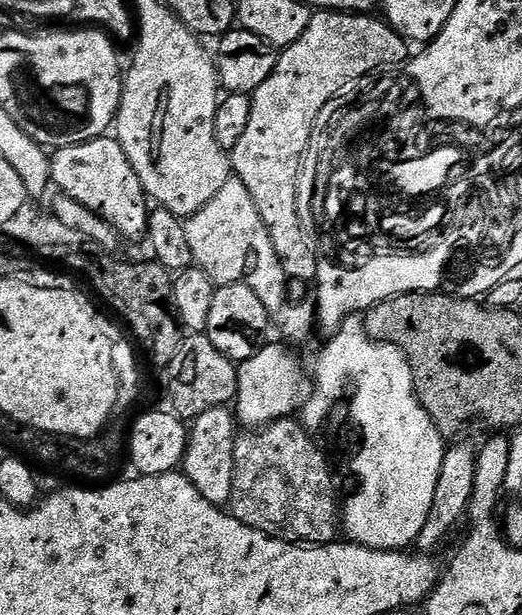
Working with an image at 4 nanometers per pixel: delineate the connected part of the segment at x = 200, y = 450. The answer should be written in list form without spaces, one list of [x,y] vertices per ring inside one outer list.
[[[229,407],[207,409],[188,428],[189,443],[185,447],[183,474],[216,507],[224,508],[232,497],[232,474],[235,470],[235,445],[239,424]]]

